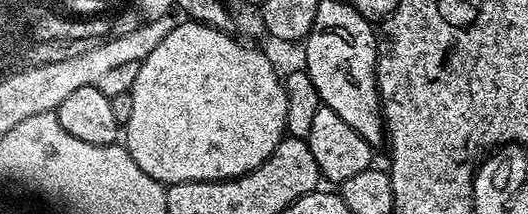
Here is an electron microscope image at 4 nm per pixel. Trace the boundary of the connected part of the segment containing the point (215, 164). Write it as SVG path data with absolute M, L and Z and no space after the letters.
M181 21L178 27L171 30L171 33L159 42L150 55L140 62L139 77L135 77L135 85L132 89L131 121L123 124L123 146L131 153L135 163L159 182L172 185L187 181L215 183L223 179L237 179L249 171L254 171L259 165L263 165L263 161L267 161L267 157L271 157L271 153L275 153L282 139L286 138L287 93L282 76L280 74L277 76L272 61L263 52L256 51L253 47L244 47L239 40L232 39L233 37L230 32L209 27L206 23Z

